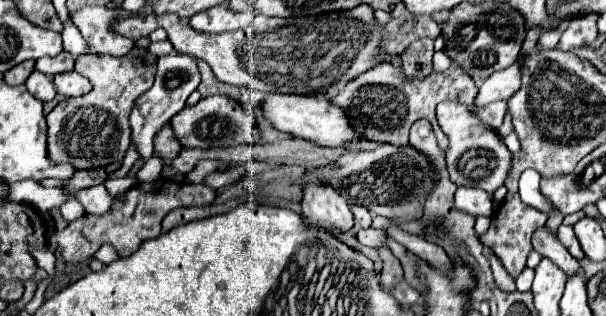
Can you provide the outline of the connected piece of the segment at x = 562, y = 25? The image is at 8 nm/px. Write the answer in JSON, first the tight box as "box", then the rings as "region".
{"box":[539,16,579,48],"region":[[[571,16],[571,18],[563,18],[563,20],[559,20],[559,24],[555,26],[555,28],[551,28],[551,30],[547,30],[545,34],[543,34],[543,38],[539,40],[539,48],[555,48],[557,44],[559,44],[559,38],[561,38],[561,34],[567,30],[567,26],[573,22],[573,20],[577,20],[579,16]]]}

